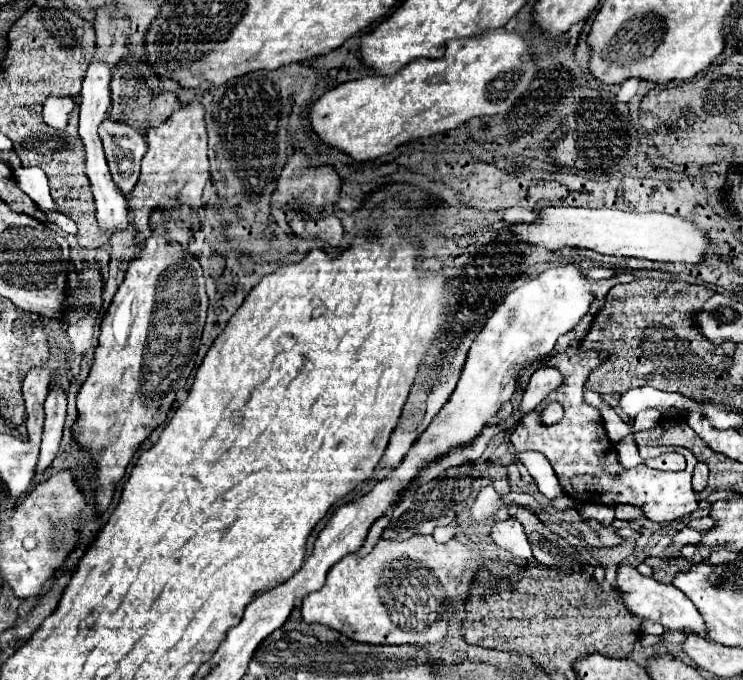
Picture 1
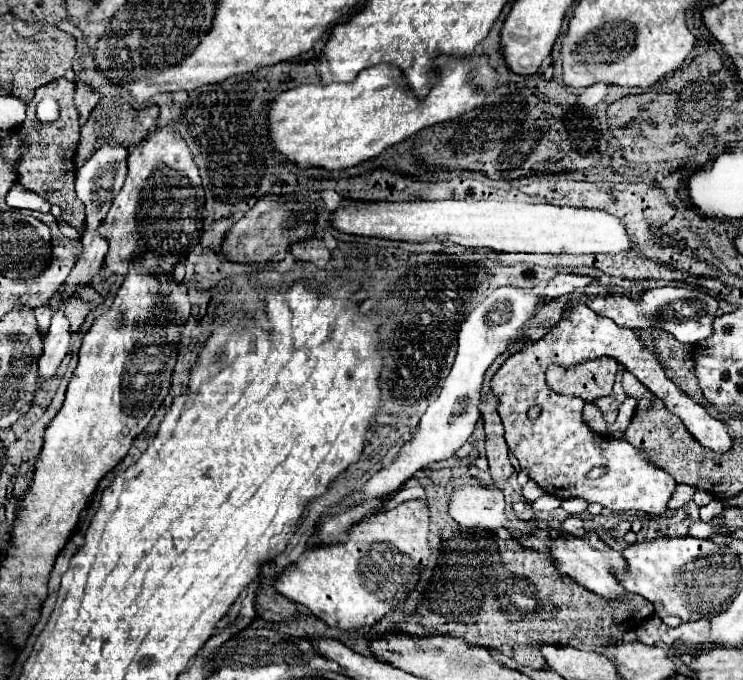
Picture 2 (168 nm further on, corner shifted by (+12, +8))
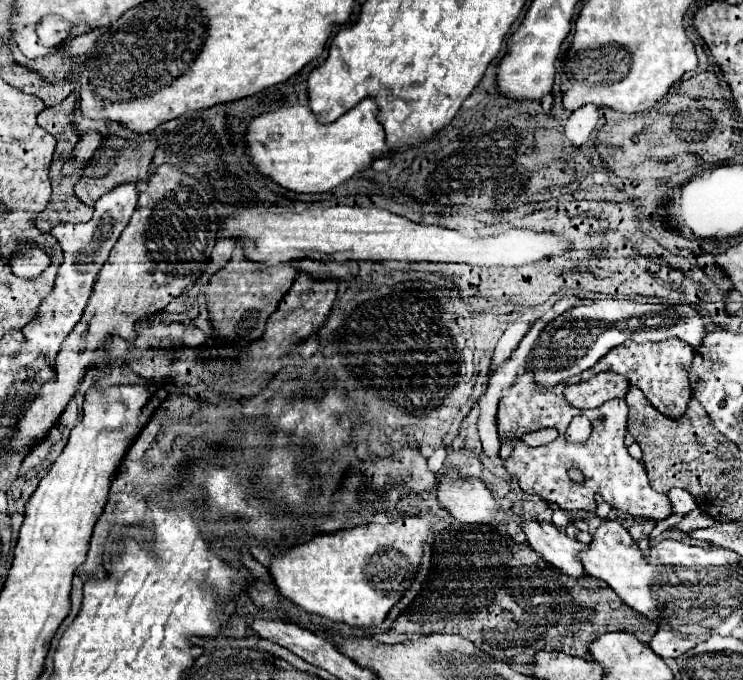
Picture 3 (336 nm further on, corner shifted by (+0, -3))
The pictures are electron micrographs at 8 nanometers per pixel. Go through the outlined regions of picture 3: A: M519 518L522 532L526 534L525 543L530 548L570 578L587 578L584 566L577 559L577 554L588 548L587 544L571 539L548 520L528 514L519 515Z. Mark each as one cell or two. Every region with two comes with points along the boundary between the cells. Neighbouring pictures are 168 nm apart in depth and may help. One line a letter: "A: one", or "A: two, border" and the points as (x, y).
A: one

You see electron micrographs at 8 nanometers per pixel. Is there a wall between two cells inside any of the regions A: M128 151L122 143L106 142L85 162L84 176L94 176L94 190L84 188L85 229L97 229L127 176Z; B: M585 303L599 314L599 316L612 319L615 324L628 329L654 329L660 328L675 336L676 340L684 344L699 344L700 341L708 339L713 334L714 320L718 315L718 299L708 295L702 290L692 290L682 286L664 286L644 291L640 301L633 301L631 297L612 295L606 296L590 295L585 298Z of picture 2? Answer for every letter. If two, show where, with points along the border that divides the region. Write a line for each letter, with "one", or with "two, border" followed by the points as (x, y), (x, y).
A: one
B: one

